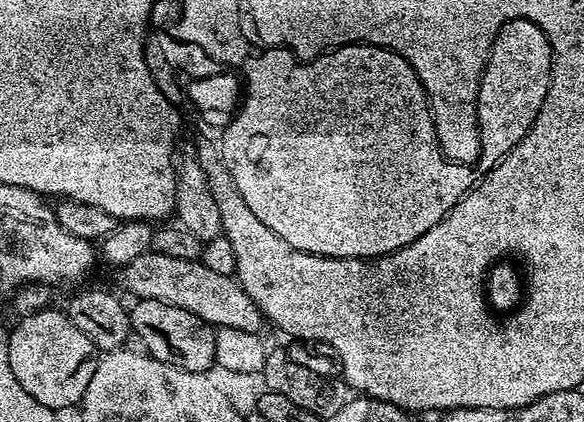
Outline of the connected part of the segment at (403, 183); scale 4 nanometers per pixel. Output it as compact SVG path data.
M343 44L340 48L332 48L310 62L302 62L297 56L279 62L279 47L268 47L253 54L253 68L249 72L249 83L241 96L241 103L235 117L222 129L223 141L217 147L229 174L233 174L233 183L241 190L241 198L245 198L245 206L257 214L277 238L289 242L293 250L308 252L314 256L328 256L342 260L370 260L376 256L388 256L413 243L425 230L437 226L447 211L473 187L473 180L465 176L464 167L454 164L443 154L436 140L435 120L431 117L431 104L427 100L427 92L421 86L417 74L401 58L399 52L391 52L387 48L378 48L376 44Z

